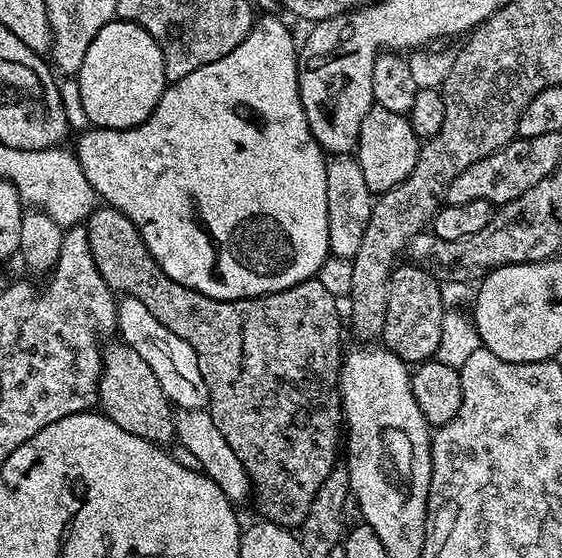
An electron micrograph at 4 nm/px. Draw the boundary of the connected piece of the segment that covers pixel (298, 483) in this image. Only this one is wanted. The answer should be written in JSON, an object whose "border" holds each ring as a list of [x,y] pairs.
{"border":[[[112,207],[94,209],[92,215],[87,219],[85,230],[91,245],[91,255],[95,259],[95,267],[99,267],[99,275],[103,275],[105,282],[118,294],[139,299],[139,303],[143,303],[143,307],[147,307],[147,311],[151,311],[151,315],[155,315],[164,327],[167,327],[175,335],[179,335],[179,339],[183,339],[191,347],[191,351],[195,351],[195,359],[199,359],[199,371],[203,375],[203,383],[207,383],[209,392],[207,411],[211,415],[215,427],[219,427],[219,435],[223,435],[223,439],[227,439],[227,447],[231,447],[231,451],[235,451],[235,455],[239,455],[239,463],[243,463],[251,482],[251,501],[257,504],[257,509],[261,512],[260,516],[264,520],[275,522],[276,525],[300,527],[303,519],[307,519],[307,510],[311,507],[311,499],[315,499],[315,491],[319,491],[323,479],[327,479],[327,475],[331,475],[334,465],[338,464],[339,442],[343,437],[343,414],[339,388],[343,348],[341,349],[341,313],[337,310],[338,298],[327,291],[318,279],[310,279],[287,287],[278,293],[264,293],[258,297],[244,297],[234,301],[211,299],[191,287],[183,287],[183,283],[175,283],[175,279],[167,276],[159,267],[159,263],[155,263],[151,251],[147,251],[147,243],[143,243],[143,235],[139,235],[135,223],[131,223],[131,219],[127,219],[127,215],[123,215],[118,209]]]}

